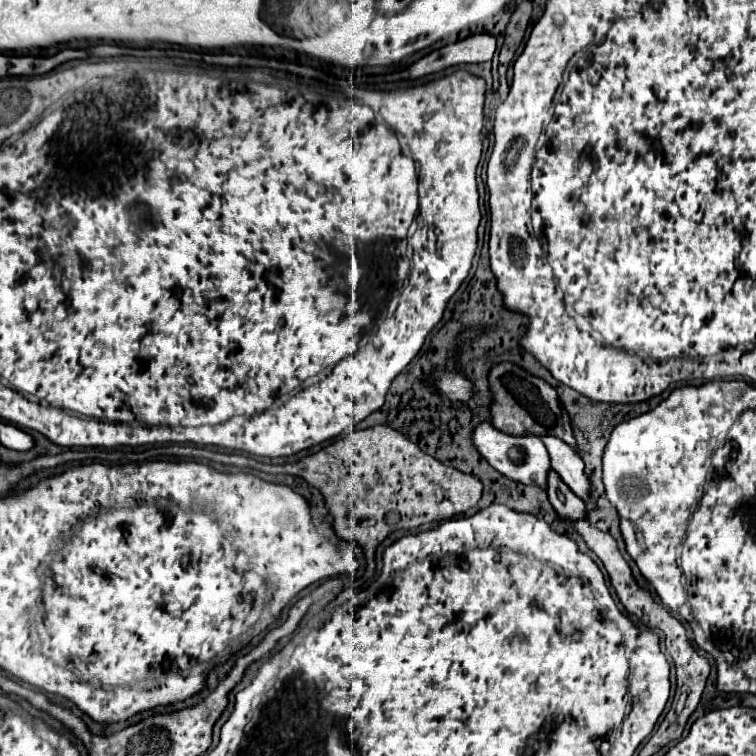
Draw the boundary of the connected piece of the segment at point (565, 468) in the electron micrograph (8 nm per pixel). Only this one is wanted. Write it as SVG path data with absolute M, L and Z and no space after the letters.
M542 438L542 442L546 444L550 458L552 458L552 468L554 472L558 472L558 476L564 480L564 484L576 494L580 496L586 506L596 508L596 500L590 496L590 480L588 476L584 476L584 462L578 456L578 452L570 450L570 446L566 446L564 442L558 442L556 438Z

